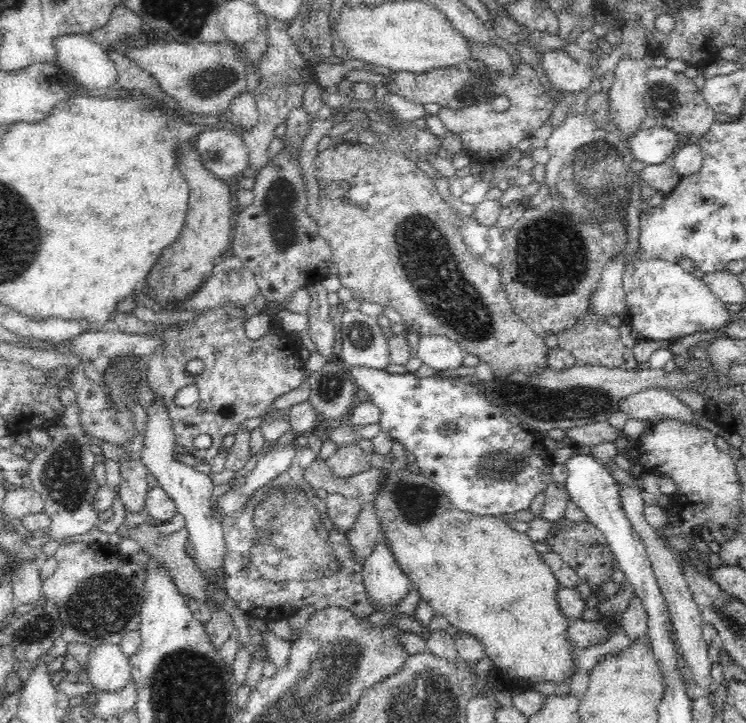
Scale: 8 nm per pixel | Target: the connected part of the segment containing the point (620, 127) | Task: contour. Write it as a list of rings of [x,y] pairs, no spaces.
[[[623,56],[623,58],[620,59],[620,62],[618,62],[618,64],[616,65],[616,69],[614,70],[614,85],[609,90],[610,119],[612,119],[614,129],[617,129],[618,132],[622,132],[622,134],[626,136],[624,145],[632,136],[634,136],[636,132],[640,131],[640,128],[642,128],[642,121],[644,120],[644,118],[647,117],[646,106],[643,102],[643,98],[647,90],[645,69],[646,68],[641,61],[632,59],[628,56]]]

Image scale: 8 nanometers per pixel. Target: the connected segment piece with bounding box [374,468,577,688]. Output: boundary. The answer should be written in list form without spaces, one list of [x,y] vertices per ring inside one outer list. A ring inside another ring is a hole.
[[[391,468],[384,469],[384,471],[386,471],[386,478],[380,482],[382,488],[378,492],[374,492],[376,514],[379,514],[380,519],[380,530],[387,535],[387,542],[391,546],[392,553],[395,555],[404,575],[408,576],[411,581],[413,589],[430,604],[434,613],[444,616],[450,625],[456,627],[458,632],[470,634],[480,640],[481,644],[484,645],[485,656],[496,668],[508,672],[514,688],[534,688],[534,684],[538,684],[538,682],[566,682],[568,678],[572,678],[574,668],[577,666],[574,666],[574,642],[568,638],[567,633],[571,621],[565,618],[559,608],[558,601],[556,601],[561,585],[552,573],[551,566],[544,563],[540,554],[536,552],[532,539],[526,533],[512,529],[508,522],[506,523],[500,516],[489,517],[463,513],[450,502],[444,491],[433,480],[426,478],[422,473],[413,473],[408,469],[395,470]]]

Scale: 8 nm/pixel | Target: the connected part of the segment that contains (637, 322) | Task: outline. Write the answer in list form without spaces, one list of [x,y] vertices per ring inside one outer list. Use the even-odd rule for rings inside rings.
[[[635,253],[625,266],[623,289],[626,299],[623,318],[625,322],[630,322],[630,326],[642,338],[648,338],[648,340],[676,340],[676,338],[680,338],[684,334],[692,334],[692,332],[712,332],[718,328],[726,328],[730,322],[730,312],[728,312],[726,303],[712,293],[702,279],[685,272],[679,264],[660,260],[642,261],[638,260],[637,253]]]

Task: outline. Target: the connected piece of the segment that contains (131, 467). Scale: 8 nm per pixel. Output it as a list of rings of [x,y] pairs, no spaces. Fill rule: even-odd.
[[[140,457],[135,459],[122,459],[119,462],[119,469],[122,479],[119,485],[119,495],[125,510],[130,512],[144,512],[144,500],[149,491],[146,481],[147,469]]]

